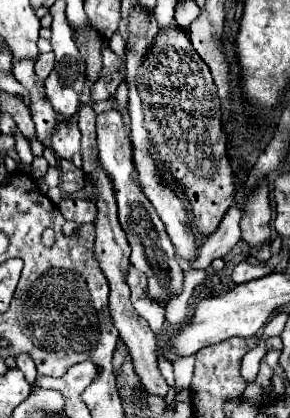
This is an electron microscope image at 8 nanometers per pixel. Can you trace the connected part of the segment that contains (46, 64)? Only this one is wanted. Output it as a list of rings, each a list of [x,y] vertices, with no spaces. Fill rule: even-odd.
[[[43,53],[43,55],[37,57],[37,61],[35,61],[35,73],[37,73],[39,79],[47,79],[47,75],[53,69],[53,61],[55,61],[53,53]]]

